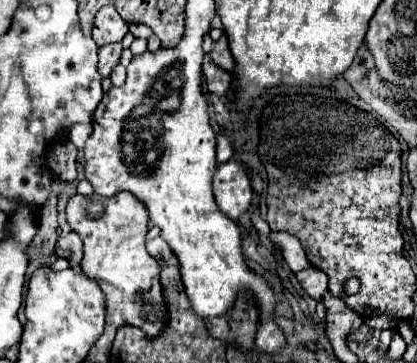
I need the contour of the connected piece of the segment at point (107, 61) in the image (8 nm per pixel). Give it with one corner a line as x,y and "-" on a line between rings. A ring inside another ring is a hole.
106,44
102,48
98,48
98,72
100,76
110,76
110,72
116,68
116,64
120,64
120,54
122,54
122,44

